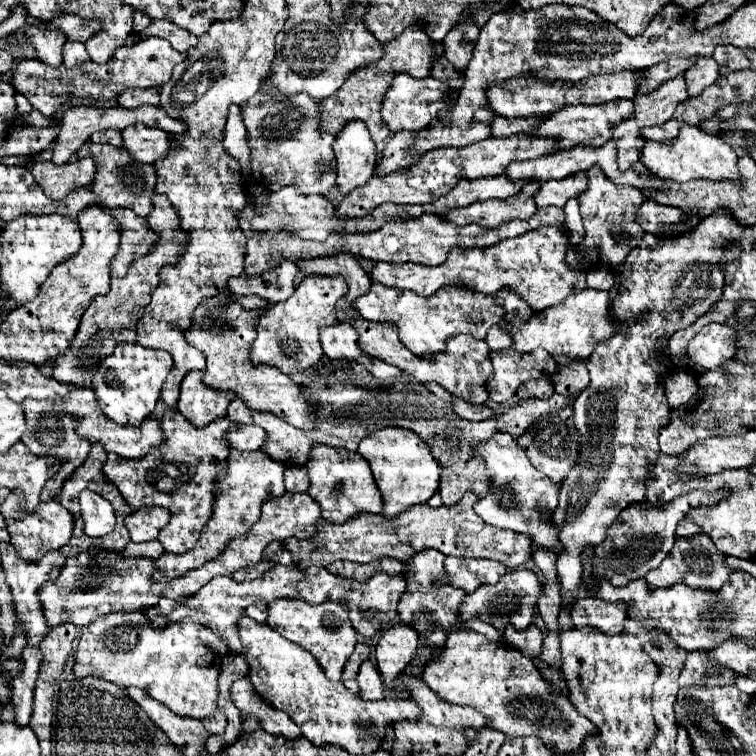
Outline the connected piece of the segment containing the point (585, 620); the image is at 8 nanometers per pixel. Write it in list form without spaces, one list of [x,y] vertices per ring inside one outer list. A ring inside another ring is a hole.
[[[595,596],[577,600],[571,608],[573,626],[589,626],[593,624],[597,630],[613,636],[623,632],[623,622],[627,618],[627,610],[631,604],[621,602],[605,602]]]

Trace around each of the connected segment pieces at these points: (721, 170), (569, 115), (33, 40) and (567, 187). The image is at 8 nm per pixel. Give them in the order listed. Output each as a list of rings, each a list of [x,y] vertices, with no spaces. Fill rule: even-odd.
[[[681,128],[681,136],[673,140],[673,144],[645,144],[641,152],[641,162],[649,168],[649,172],[665,178],[665,180],[675,180],[675,182],[689,182],[689,180],[737,180],[741,182],[743,176],[739,174],[737,168],[737,152],[719,136],[711,136],[699,128]]]
[[[613,100],[613,102],[599,104],[599,106],[577,104],[577,106],[569,106],[569,108],[561,108],[559,112],[553,112],[545,122],[541,122],[537,126],[537,130],[533,134],[557,138],[557,142],[561,144],[561,150],[577,146],[577,144],[601,146],[611,140],[613,128],[627,118],[633,118],[633,102],[631,100]]]
[[[45,22],[33,24],[27,30],[27,42],[37,50],[41,62],[49,66],[63,64],[63,44],[67,42],[63,30],[49,28]]]
[[[579,172],[577,176],[569,176],[569,180],[547,180],[541,184],[541,190],[537,192],[537,208],[545,206],[557,206],[563,208],[567,200],[577,198],[581,192],[587,190],[587,176]]]

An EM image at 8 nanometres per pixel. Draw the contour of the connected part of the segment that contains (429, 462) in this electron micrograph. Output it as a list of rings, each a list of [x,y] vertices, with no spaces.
[[[379,428],[359,442],[357,450],[371,466],[377,488],[383,496],[383,516],[397,516],[409,506],[425,504],[439,488],[439,464],[431,456],[427,444],[411,430],[405,428]]]

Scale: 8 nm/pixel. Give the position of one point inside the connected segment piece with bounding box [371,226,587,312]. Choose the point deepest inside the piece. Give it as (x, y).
(533, 265)

